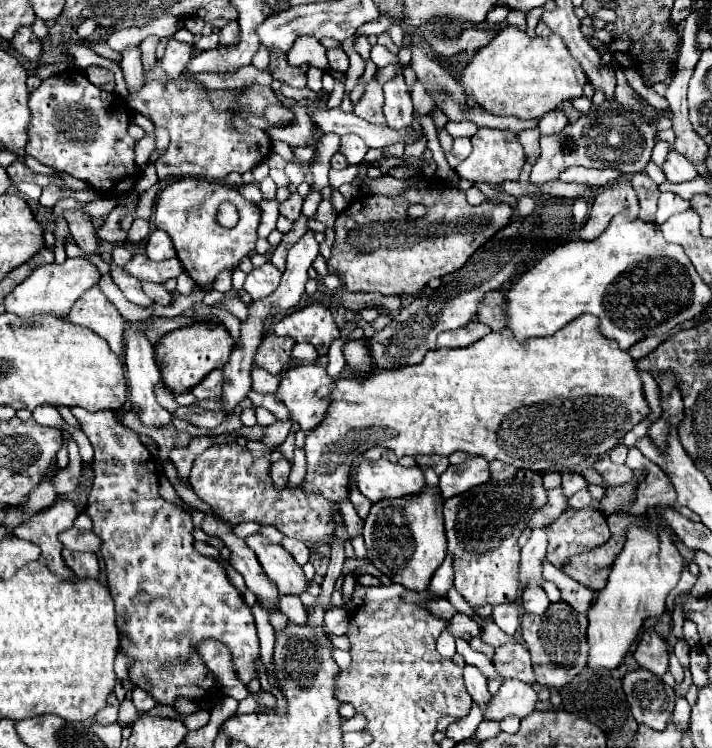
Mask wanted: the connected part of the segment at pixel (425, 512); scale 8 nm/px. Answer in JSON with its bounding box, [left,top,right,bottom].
[363,489,447,591]

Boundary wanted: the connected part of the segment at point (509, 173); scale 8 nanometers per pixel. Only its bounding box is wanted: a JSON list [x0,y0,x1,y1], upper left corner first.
[455,129,525,183]

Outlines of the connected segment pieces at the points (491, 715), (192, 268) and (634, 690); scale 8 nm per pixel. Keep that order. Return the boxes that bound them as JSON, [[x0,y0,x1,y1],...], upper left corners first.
[[485,679,535,721],[155,179,261,287],[623,669,675,731]]

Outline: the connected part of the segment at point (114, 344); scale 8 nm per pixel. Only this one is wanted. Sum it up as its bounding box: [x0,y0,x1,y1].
[69,285,125,355]

